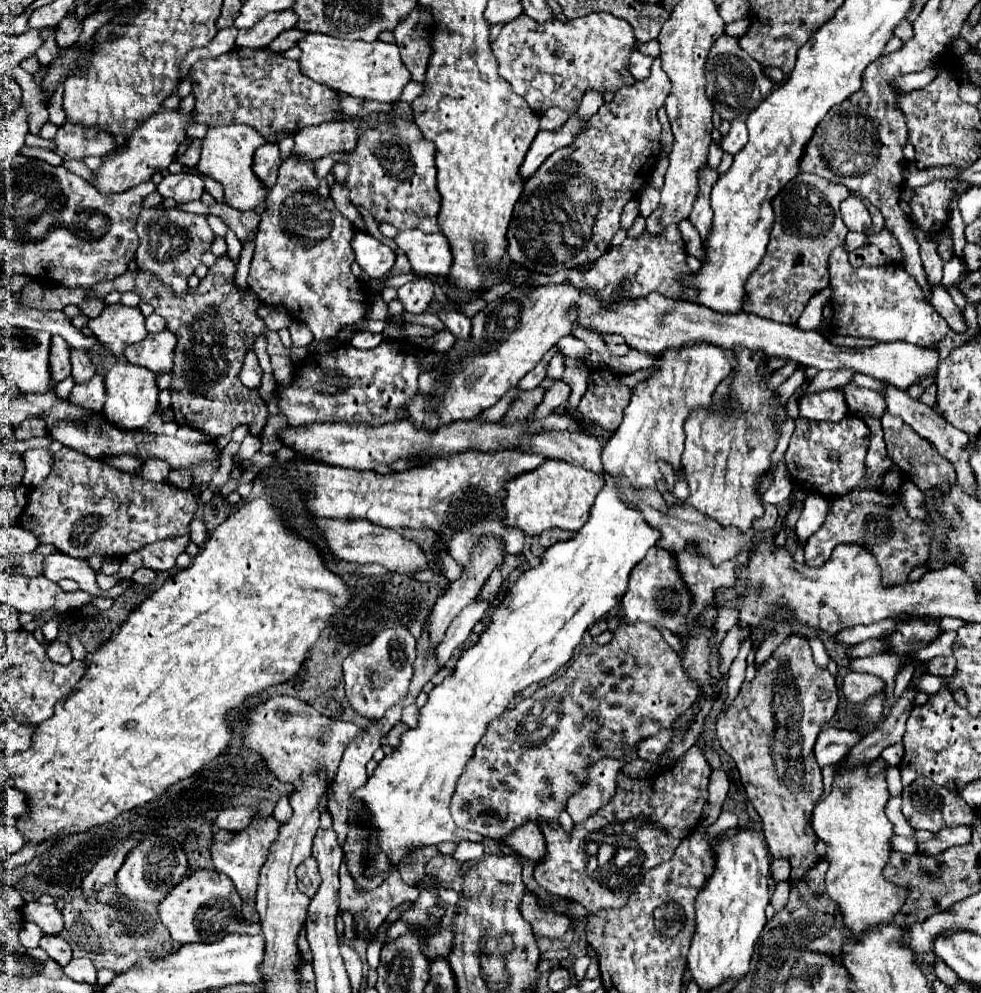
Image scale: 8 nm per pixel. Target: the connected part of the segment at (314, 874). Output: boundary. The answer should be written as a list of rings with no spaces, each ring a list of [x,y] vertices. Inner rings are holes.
[[[305,861],[303,865],[299,865],[297,869],[297,885],[299,889],[307,895],[307,897],[313,897],[321,885],[321,877],[319,877],[319,871],[315,869],[315,865],[309,861]]]

